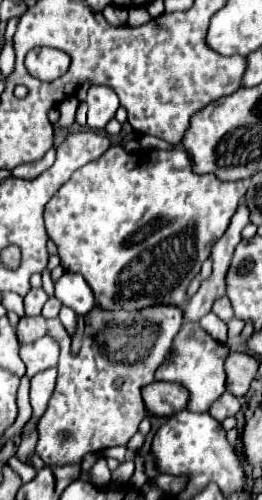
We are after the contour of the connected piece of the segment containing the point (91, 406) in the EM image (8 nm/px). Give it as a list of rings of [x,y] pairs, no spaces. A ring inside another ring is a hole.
[[[154,305],[154,309],[142,309],[142,313],[110,313],[112,315],[110,319],[106,311],[102,309],[94,309],[94,311],[100,313],[100,319],[98,319],[100,329],[90,329],[90,327],[86,329],[82,351],[76,357],[70,353],[70,335],[58,319],[46,319],[42,315],[20,317],[16,325],[20,343],[36,341],[38,337],[44,337],[44,335],[52,335],[60,343],[58,381],[50,397],[50,403],[38,421],[36,453],[46,465],[80,463],[86,453],[100,453],[108,447],[126,445],[132,439],[132,435],[138,431],[140,421],[146,417],[146,405],[144,405],[140,389],[154,381],[156,369],[162,365],[166,353],[172,347],[176,333],[182,327],[182,309],[174,309],[172,305]],[[118,377],[126,377],[126,385],[122,385],[120,391],[114,389],[114,379]]]

